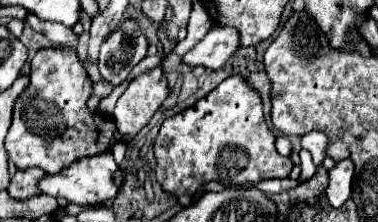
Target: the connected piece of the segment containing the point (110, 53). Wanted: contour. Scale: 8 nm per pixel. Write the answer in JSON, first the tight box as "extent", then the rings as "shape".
{"extent":[98,20,148,86],"shape":[[[126,20],[114,34],[110,34],[100,50],[98,70],[104,80],[118,86],[130,70],[146,56],[148,42],[134,20]]]}

